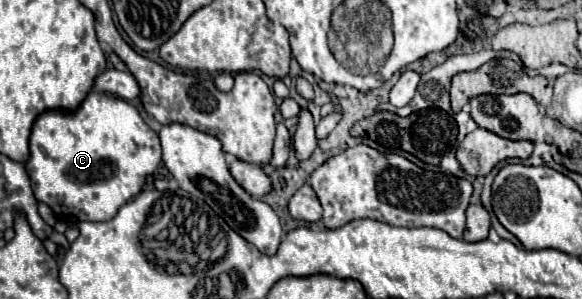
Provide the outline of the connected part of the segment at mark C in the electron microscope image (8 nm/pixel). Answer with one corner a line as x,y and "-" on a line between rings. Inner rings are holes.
89,91
85,101
75,111
47,109
35,119
29,137
29,159
25,169
31,177
35,197
47,203
57,217
65,219
73,215
85,221
111,221
121,205
143,191
145,177
153,175
159,163
159,135
143,121
139,111
119,97

